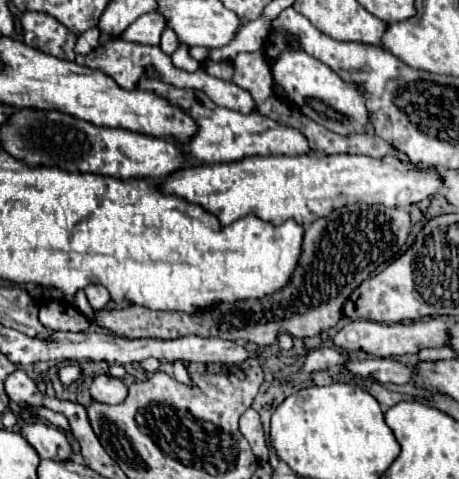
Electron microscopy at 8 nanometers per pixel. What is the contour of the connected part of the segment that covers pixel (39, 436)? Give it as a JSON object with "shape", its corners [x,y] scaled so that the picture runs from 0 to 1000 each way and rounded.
{"shape":[[[74,883],[74,887],[52,887],[48,908],[57,921],[83,942],[92,958],[113,958],[113,962],[157,962],[157,929],[144,916],[139,900],[105,891],[96,883]]]}

